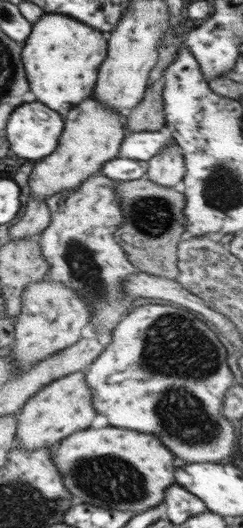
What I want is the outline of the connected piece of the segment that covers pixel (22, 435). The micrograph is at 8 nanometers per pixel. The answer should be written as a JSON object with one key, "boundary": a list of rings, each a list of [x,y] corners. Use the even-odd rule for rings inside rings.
{"boundary":[[[85,370],[60,377],[41,388],[17,413],[16,447],[29,451],[53,447],[72,433],[91,427],[95,417],[91,399],[93,395],[85,381]]]}

